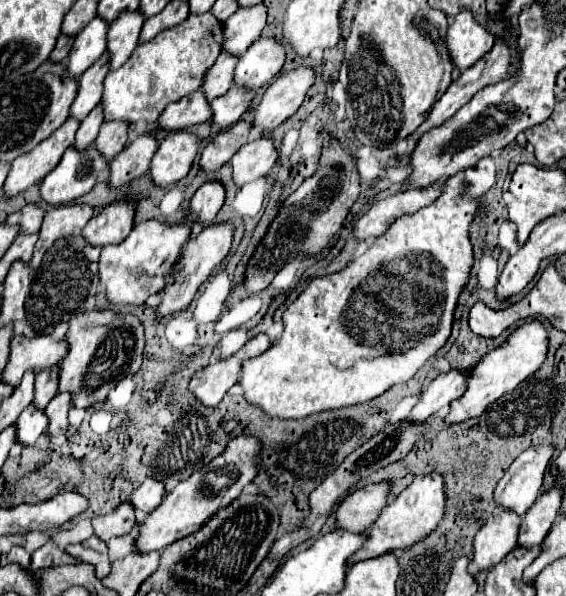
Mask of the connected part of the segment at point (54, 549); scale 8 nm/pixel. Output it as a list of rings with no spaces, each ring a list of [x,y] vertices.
[[[47,542],[45,546],[37,548],[31,554],[31,570],[41,570],[41,568],[57,568],[65,564],[77,564],[79,560],[69,556],[65,550],[61,550],[55,542]]]

